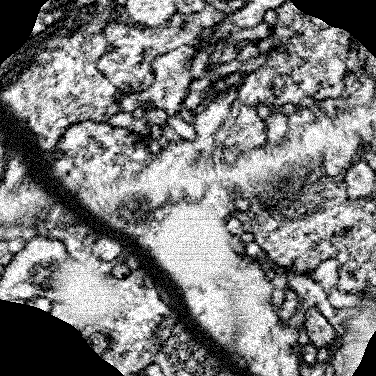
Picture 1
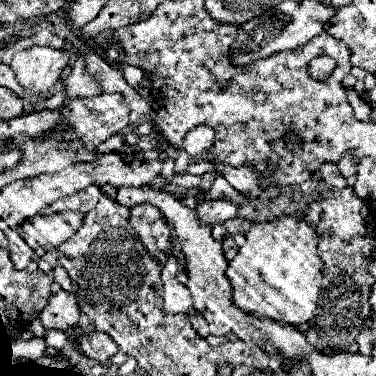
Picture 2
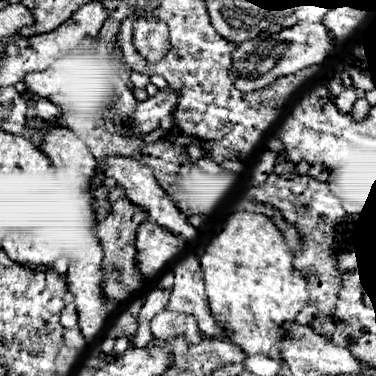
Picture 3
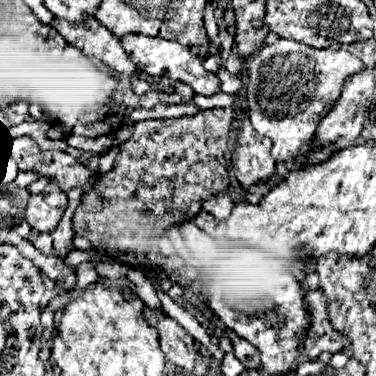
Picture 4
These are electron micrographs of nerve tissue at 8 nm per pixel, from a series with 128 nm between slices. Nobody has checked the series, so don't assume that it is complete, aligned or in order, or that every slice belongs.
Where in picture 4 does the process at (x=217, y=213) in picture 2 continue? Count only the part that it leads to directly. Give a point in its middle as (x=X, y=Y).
(x=67, y=171)

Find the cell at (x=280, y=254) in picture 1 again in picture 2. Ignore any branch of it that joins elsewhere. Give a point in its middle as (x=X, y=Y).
(x=104, y=258)

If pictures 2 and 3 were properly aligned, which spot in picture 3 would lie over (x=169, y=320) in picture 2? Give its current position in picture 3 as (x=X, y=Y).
(x=154, y=308)

